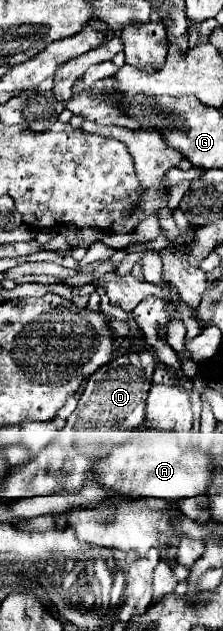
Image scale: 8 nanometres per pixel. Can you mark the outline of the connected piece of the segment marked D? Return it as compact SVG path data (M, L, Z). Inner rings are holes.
M148 349L108 361L86 381L86 387L78 399L78 407L66 421L64 429L82 429L82 427L120 429L120 431L138 429L146 421L146 397L152 385L154 369L156 359L154 353Z

